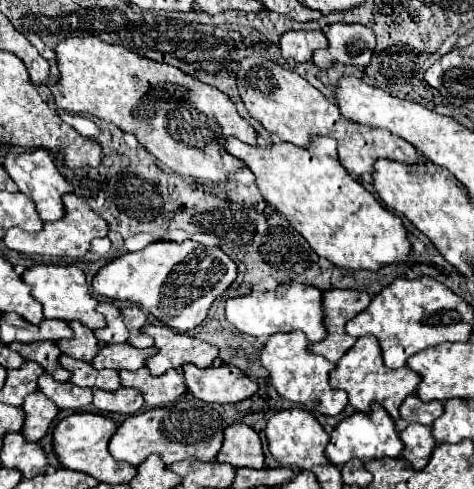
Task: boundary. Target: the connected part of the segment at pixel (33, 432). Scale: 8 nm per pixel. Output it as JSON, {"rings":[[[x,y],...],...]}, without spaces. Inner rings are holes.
{"rings":[[[34,391],[26,397],[22,409],[26,413],[26,423],[24,423],[22,435],[28,441],[40,441],[46,435],[46,431],[50,429],[54,417],[58,415],[58,407],[54,407],[54,403],[50,399],[46,399],[46,395],[42,395],[42,391]]]}

